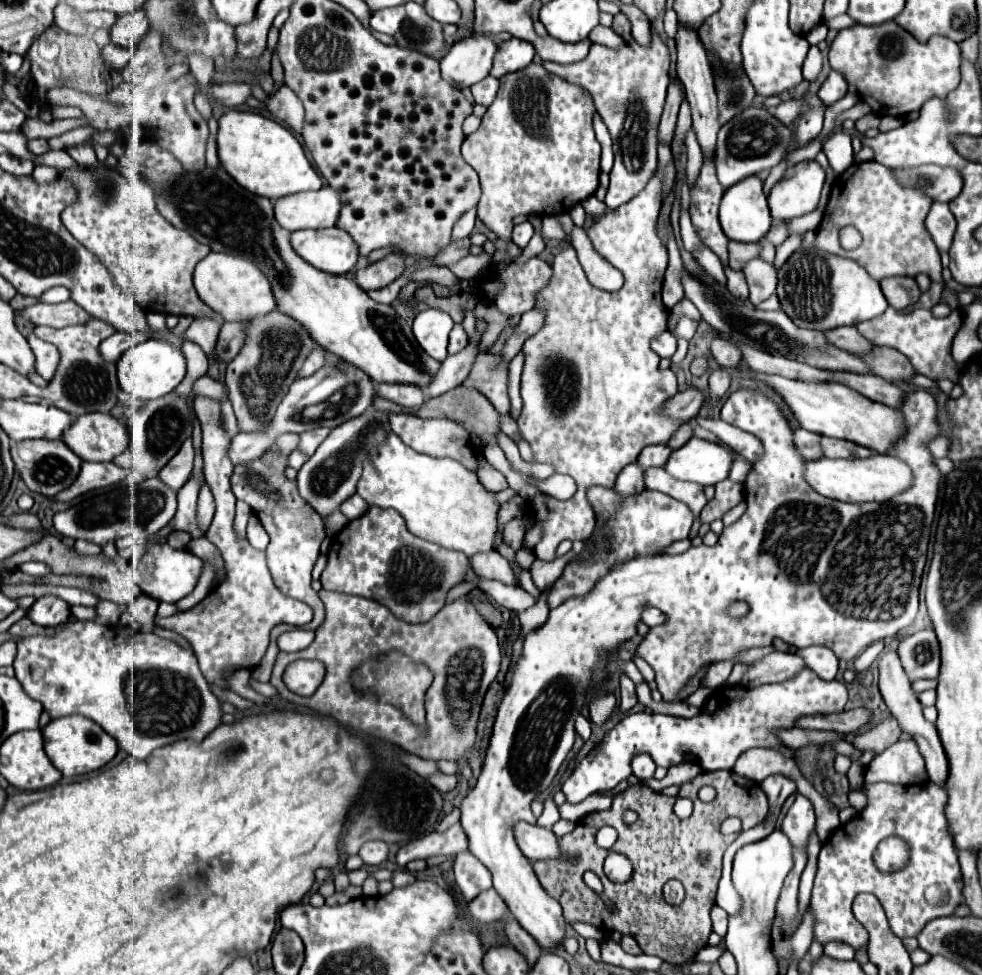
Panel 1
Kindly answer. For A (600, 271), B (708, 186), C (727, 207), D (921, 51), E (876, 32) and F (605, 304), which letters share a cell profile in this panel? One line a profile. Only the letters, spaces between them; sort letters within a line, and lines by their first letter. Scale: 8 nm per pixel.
A
B
C
D E
F

